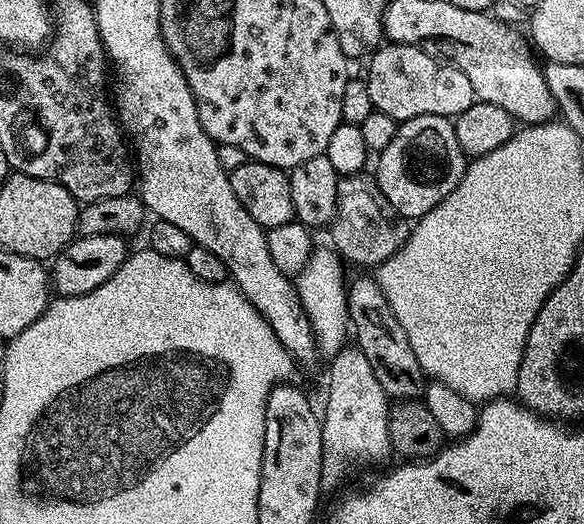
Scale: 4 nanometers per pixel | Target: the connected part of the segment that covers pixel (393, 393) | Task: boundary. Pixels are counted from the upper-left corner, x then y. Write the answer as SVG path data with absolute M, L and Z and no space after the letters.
M374 277L350 279L347 288L347 317L353 331L354 345L365 352L365 360L369 360L373 376L377 376L381 388L385 388L388 399L422 399L425 375L421 364L417 364L417 352L413 352L413 344L409 344L409 336L405 336L405 328L397 316L393 316L393 308Z

